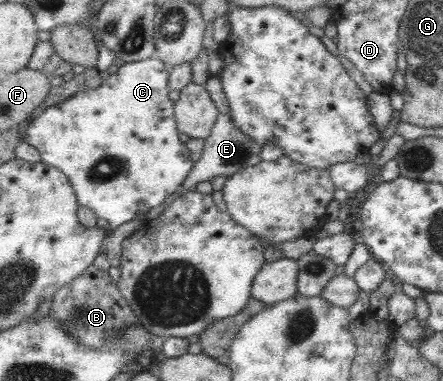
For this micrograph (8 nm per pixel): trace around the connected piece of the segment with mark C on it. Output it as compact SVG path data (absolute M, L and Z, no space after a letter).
M156 57L141 62L125 63L125 65L121 66L117 72L105 79L99 89L91 89L76 93L73 97L70 97L53 107L41 109L38 114L30 120L27 129L23 134L24 140L41 152L43 162L61 168L61 171L64 171L65 174L69 176L73 188L75 188L75 191L77 192L80 205L94 209L98 217L105 219L109 223L109 228L113 230L115 227L119 227L119 225L123 225L123 223L135 219L139 213L145 213L147 212L147 209L157 207L167 195L171 195L171 193L178 190L181 183L185 181L187 173L189 173L191 167L193 167L193 161L187 159L189 148L185 149L185 145L183 145L183 143L179 141L179 137L177 137L177 129L175 129L176 121L173 121L175 103L167 98L168 90L168 69Z

